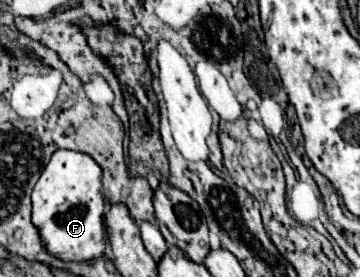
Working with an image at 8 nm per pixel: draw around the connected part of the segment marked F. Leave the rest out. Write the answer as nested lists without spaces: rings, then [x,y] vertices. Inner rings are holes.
[[[55,150],[49,164],[41,172],[41,178],[37,180],[31,200],[33,200],[33,224],[39,228],[47,250],[61,260],[91,260],[99,258],[105,254],[105,224],[103,224],[103,214],[105,214],[105,200],[101,196],[101,168],[99,164],[75,150]]]

